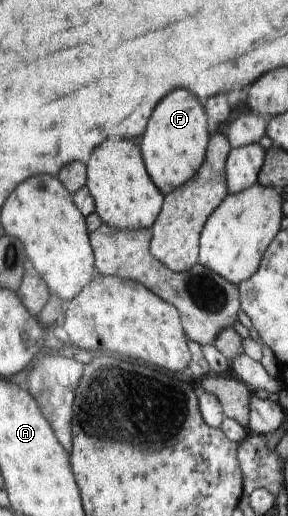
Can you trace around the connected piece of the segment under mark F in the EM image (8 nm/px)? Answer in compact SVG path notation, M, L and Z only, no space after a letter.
M175 90L169 96L165 96L159 106L155 106L151 114L151 126L147 126L147 134L143 134L143 159L146 160L147 171L150 172L153 184L159 188L162 194L169 194L175 188L193 179L197 175L197 170L203 164L208 147L209 134L207 130L207 120L203 103L199 104L197 98L187 92L187 90Z

